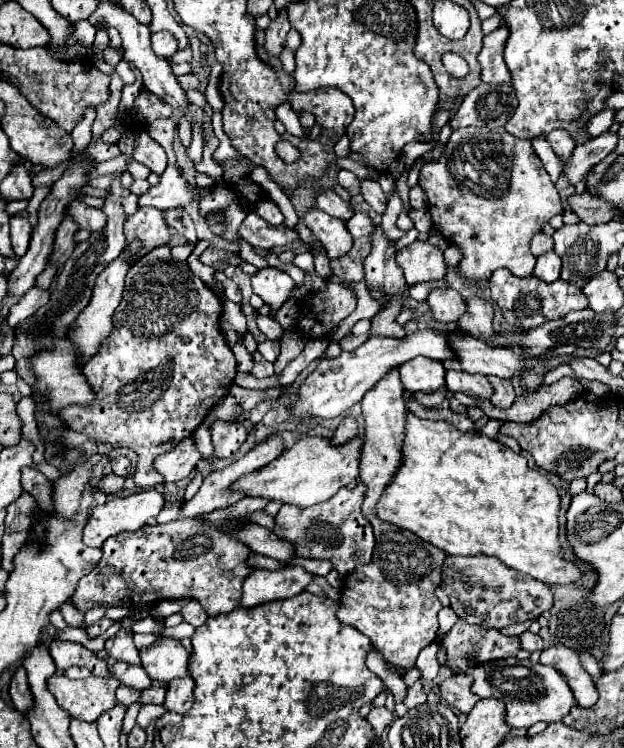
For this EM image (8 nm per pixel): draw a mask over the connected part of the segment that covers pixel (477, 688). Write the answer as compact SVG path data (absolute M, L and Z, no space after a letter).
M511 657L503 659L503 663L491 661L487 665L477 665L467 673L473 677L473 691L479 697L495 697L505 703L507 723L517 729L529 729L539 721L561 721L571 711L571 705L575 705L575 697L567 687L567 681L553 667L541 663L533 665L531 661L519 661L517 657Z

